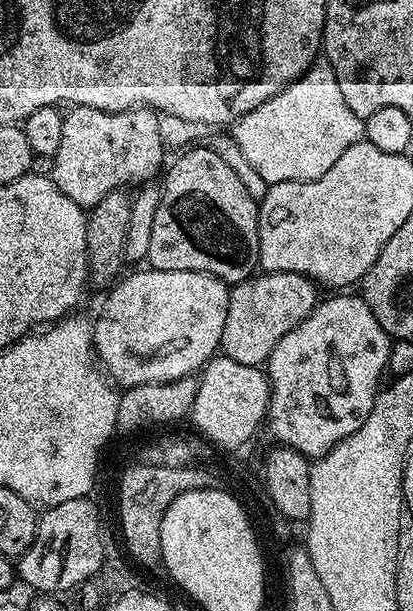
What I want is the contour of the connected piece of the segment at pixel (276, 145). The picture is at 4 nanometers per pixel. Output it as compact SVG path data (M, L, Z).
M316 63L293 83L289 83L277 95L273 95L261 107L249 111L233 126L233 136L237 147L241 149L245 159L257 170L257 175L265 179L268 185L285 183L286 181L316 181L353 147L353 143L364 140L364 118L353 115L349 111L349 103L345 103L345 95L341 95L341 86L337 83L337 75L333 75L331 66Z

